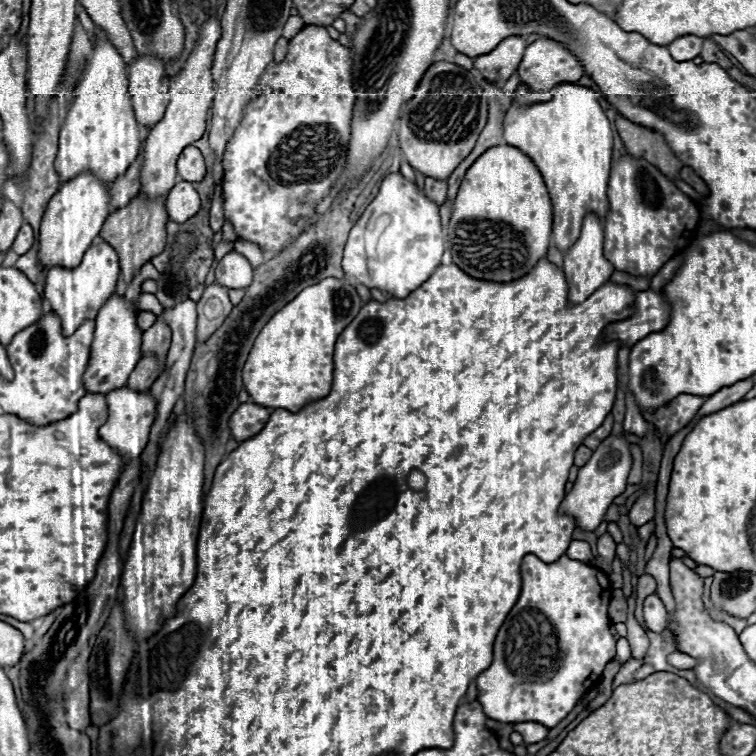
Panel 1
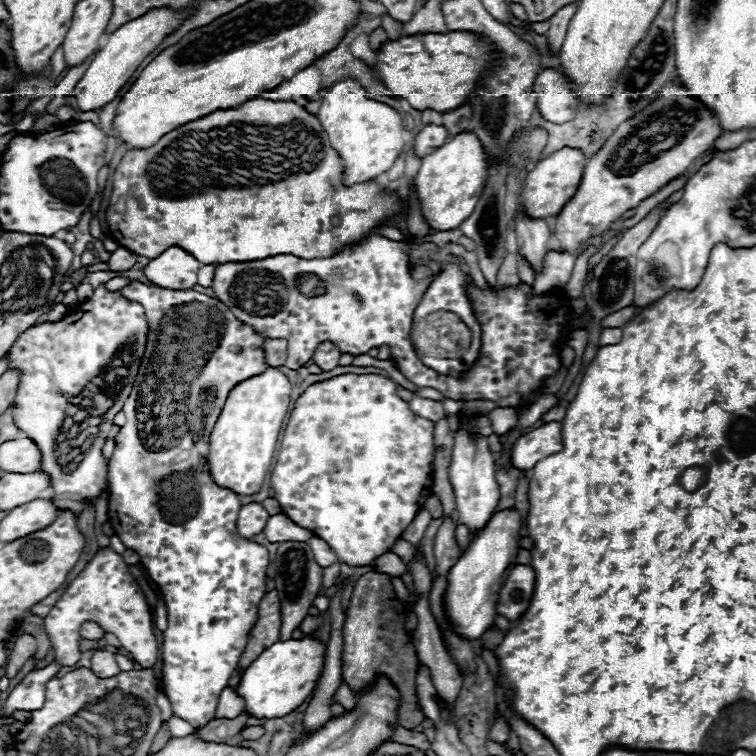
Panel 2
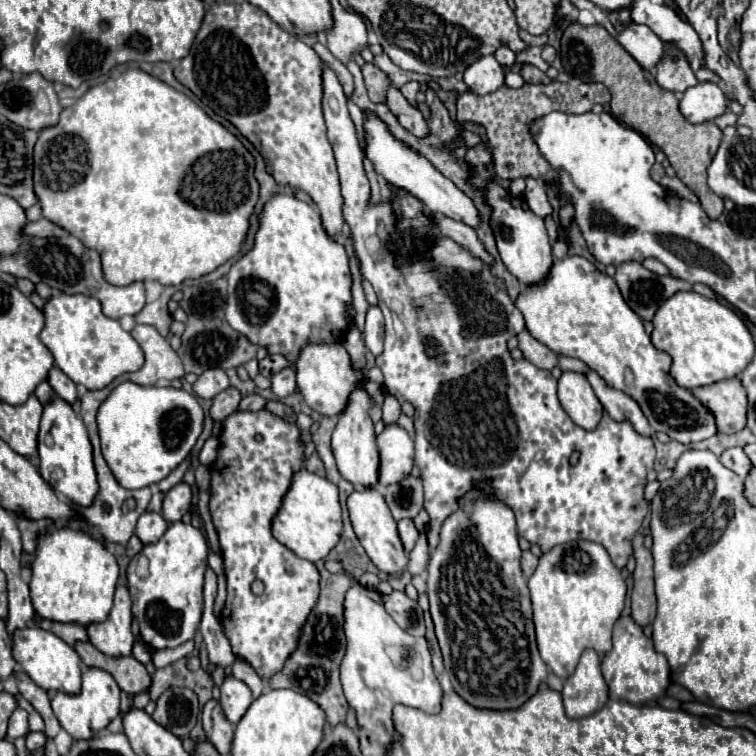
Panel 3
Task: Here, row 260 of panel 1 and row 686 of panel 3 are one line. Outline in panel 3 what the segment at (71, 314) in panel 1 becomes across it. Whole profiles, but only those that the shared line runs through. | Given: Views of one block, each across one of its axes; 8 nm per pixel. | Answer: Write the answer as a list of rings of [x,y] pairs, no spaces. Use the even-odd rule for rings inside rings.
[[[84,668],[82,670],[82,690],[80,694],[64,694],[56,692],[52,696],[52,710],[62,724],[62,728],[76,740],[92,738],[98,730],[104,730],[112,718],[120,714],[120,688],[116,680],[100,668]]]

